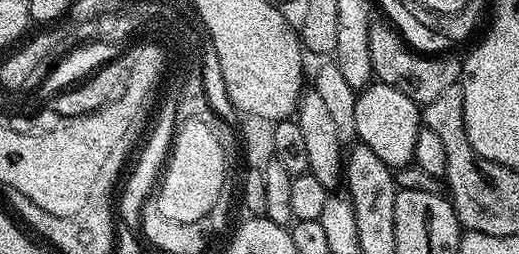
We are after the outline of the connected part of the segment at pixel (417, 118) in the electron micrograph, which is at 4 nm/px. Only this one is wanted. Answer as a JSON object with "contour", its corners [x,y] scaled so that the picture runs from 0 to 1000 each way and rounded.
{"contour":[[[713,327],[688,366],[684,406],[686,551],[703,567],[751,665],[763,673],[790,646],[800,610],[800,547],[815,504],[811,429],[761,343],[732,327]]]}

